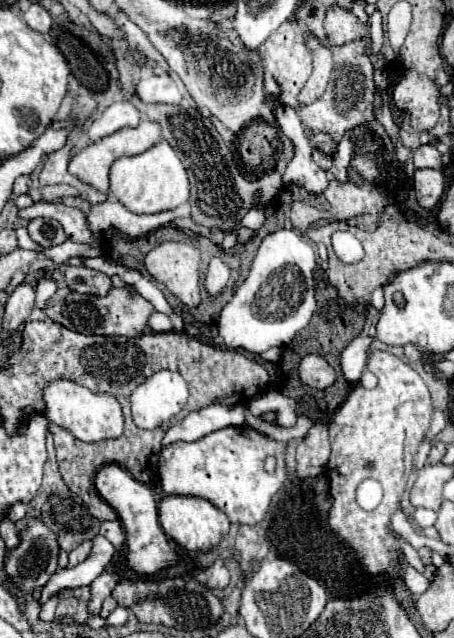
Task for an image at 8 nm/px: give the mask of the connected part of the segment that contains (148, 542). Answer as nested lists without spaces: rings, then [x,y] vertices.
[[[103,466],[95,476],[95,486],[105,502],[113,506],[127,532],[125,562],[131,570],[137,574],[155,574],[161,568],[177,562],[179,556],[175,552],[175,544],[165,536],[157,518],[157,502],[145,484],[133,480],[133,476],[127,470],[121,470],[121,466]]]

